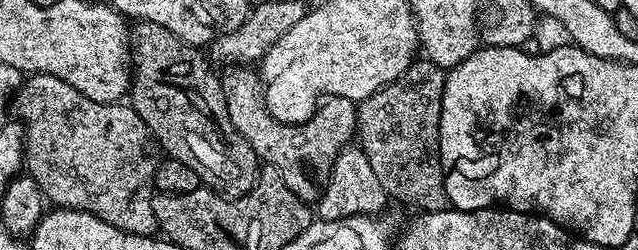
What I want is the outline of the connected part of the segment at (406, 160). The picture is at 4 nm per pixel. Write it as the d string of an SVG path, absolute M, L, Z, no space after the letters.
M416 59L393 82L377 90L369 98L357 104L357 140L363 149L373 174L385 186L388 197L400 200L403 204L412 204L420 213L446 212L449 205L445 194L443 169L439 162L439 119L443 109L443 87L447 81L444 69L439 68L432 60Z

